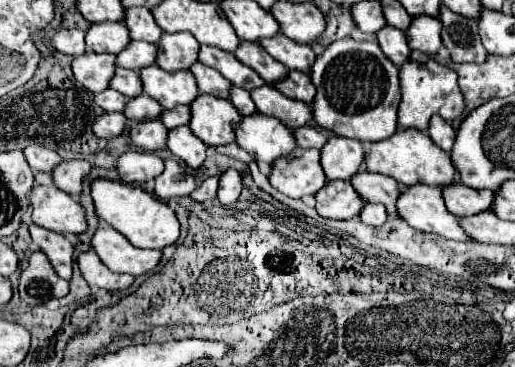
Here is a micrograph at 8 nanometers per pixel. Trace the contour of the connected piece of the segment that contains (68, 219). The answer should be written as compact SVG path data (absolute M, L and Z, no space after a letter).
M35 186L31 192L33 222L59 234L83 234L87 230L85 210L57 186Z

